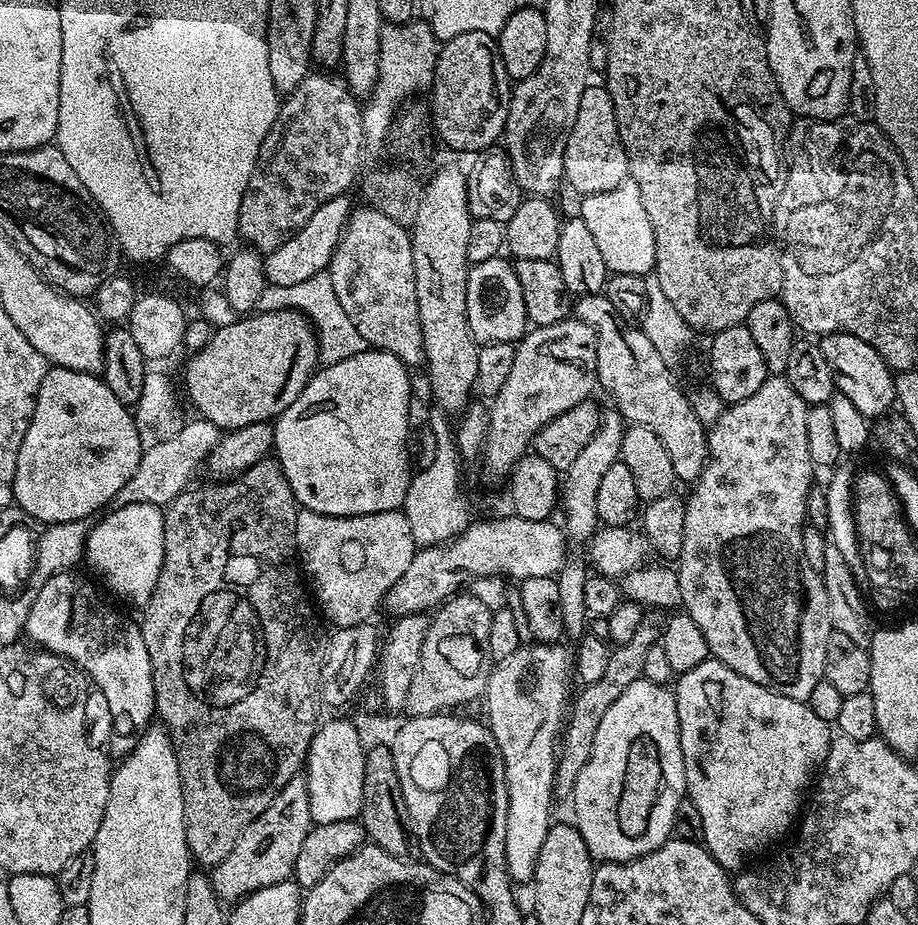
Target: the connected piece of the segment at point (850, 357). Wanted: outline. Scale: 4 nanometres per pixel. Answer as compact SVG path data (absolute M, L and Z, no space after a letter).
M832 332L828 336L821 336L818 340L822 354L832 371L832 381L836 383L836 391L846 394L850 402L863 416L875 418L887 416L893 411L896 399L897 377L882 354L870 346L870 342L862 342L862 338L854 338L854 334Z

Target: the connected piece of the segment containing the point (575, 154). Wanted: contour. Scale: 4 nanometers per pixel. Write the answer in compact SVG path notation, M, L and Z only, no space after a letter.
M590 86L582 94L582 102L578 102L578 118L574 118L574 126L568 131L563 183L569 184L577 192L577 197L583 198L602 194L602 190L614 190L614 186L626 179L629 179L628 159L614 118L614 102L607 87Z

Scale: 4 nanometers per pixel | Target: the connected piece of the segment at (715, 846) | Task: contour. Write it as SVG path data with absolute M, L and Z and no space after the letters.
M710 658L706 662L702 662L702 666L694 666L694 670L679 673L677 680L680 681L674 684L674 691L676 694L678 722L680 723L680 745L682 746L682 758L684 759L682 784L686 789L687 799L692 800L694 806L698 806L698 811L702 814L702 830L704 831L702 843L711 856L724 869L743 869L746 864L744 859L751 852L756 852L759 848L764 848L767 844L774 843L791 824L793 827L797 823L798 813L802 808L800 795L803 794L804 787L806 787L806 792L814 773L823 765L824 759L828 756L828 748L832 744L832 737L834 735L833 729L826 722L822 722L822 718L818 718L818 714L814 714L814 710L810 710L805 701L786 698L782 694L771 692L769 688L763 688L758 682L750 682L750 678L746 678L742 674L730 670L730 666L726 666L723 662L715 658Z

